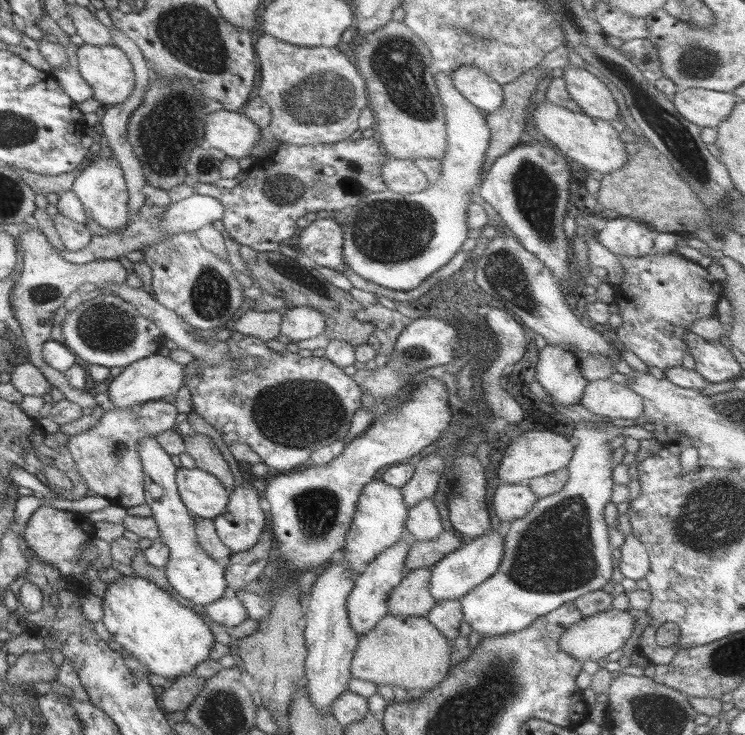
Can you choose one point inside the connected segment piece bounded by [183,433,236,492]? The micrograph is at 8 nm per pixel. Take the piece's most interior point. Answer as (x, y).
(200, 447)

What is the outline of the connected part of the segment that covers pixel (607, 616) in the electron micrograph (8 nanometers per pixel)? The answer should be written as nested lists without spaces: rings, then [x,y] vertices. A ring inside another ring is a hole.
[[[608,610],[596,613],[594,616],[584,617],[580,623],[574,623],[568,627],[560,637],[558,646],[562,652],[572,656],[582,665],[587,660],[602,660],[608,654],[622,648],[634,631],[635,623],[628,611]]]

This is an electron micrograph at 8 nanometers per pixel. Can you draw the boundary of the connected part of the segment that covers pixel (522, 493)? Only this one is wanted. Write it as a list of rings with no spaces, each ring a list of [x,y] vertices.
[[[500,485],[492,498],[492,512],[502,522],[514,522],[529,514],[536,502],[535,495],[526,485]]]

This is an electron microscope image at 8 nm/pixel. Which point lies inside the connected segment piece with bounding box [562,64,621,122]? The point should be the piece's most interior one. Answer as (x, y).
(593, 97)

